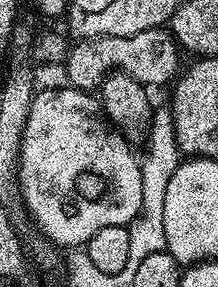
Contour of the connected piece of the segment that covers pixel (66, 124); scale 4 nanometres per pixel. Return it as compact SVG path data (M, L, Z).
M62 86L63 88L47 88L36 91L35 100L31 103L31 109L25 122L23 142L19 146L19 167L17 169L17 187L21 193L22 203L27 203L27 212L35 219L35 224L40 228L42 235L52 245L71 244L67 246L83 246L97 230L105 230L105 226L127 226L134 220L135 215L141 210L141 170L140 161L131 153L132 145L126 136L114 127L110 120L103 115L102 103L92 93L82 92L79 88Z

